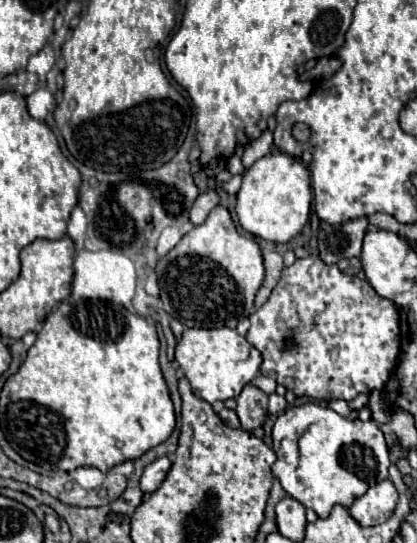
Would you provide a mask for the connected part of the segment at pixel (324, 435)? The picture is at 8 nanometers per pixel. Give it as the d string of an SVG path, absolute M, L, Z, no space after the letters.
M306 403L290 407L282 413L272 429L276 463L272 473L280 479L282 489L300 501L306 509L314 509L318 517L328 517L334 505L348 509L356 497L362 497L372 485L388 479L390 453L376 421L348 421L336 411Z

